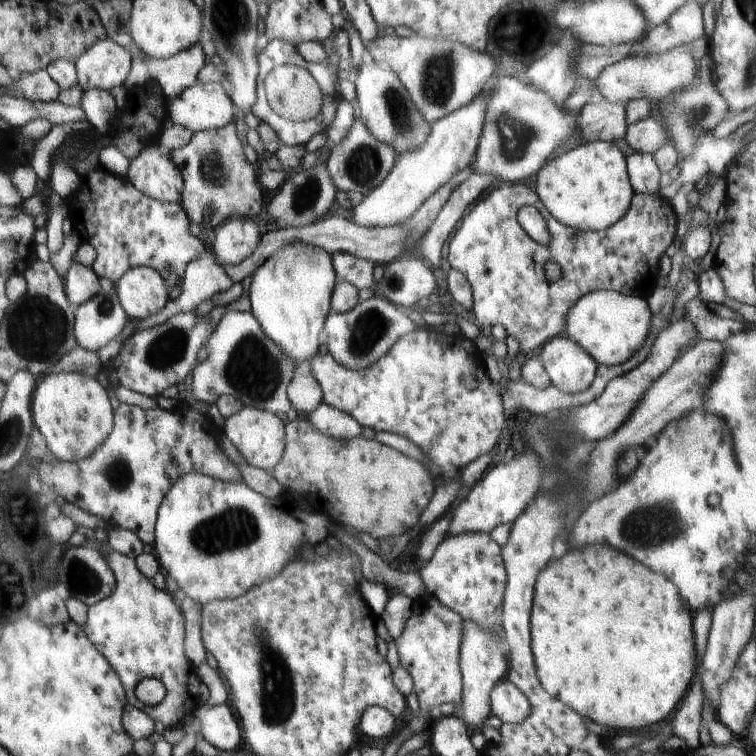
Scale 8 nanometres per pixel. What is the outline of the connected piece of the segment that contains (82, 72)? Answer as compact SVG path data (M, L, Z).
M112 38L102 40L77 63L80 88L85 91L90 89L110 91L117 86L126 86L128 78L132 74L134 61L134 54L128 52L124 46L121 46Z

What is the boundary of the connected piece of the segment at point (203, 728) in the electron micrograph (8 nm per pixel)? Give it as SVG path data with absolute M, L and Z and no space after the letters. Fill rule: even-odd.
M200 704L193 716L200 721L200 736L216 749L228 752L242 744L242 730L230 706Z

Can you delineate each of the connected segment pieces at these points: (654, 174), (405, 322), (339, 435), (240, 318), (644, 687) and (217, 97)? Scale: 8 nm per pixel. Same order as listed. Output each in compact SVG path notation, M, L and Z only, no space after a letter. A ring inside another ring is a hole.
M636 151L628 156L627 161L632 188L636 190L636 193L659 194L661 170L658 170L659 166L656 166L657 162L653 154Z
M381 295L372 296L368 300L360 300L350 312L339 314L334 312L327 317L323 325L326 331L328 353L340 366L350 370L366 370L379 362L394 347L395 343L414 330L414 322L392 302Z
M325 403L320 404L316 410L306 416L320 433L334 437L335 440L356 439L363 434L363 427L354 417Z
M232 311L222 316L207 343L208 358L192 372L192 396L211 406L222 396L238 398L243 407L287 414L292 408L286 388L292 380L296 362L288 357L270 337L251 312Z
M588 544L582 548L574 548L559 560L552 559L548 568L539 574L536 580L535 604L531 614L531 646L535 660L536 676L542 688L558 701L567 704L584 719L589 718L596 724L620 730L640 730L666 720L678 702L684 698L692 678L694 678L694 634L692 634L692 616L686 604L680 600L678 588L666 579L664 574L642 566L634 558L626 558L622 552L614 552L614 548L602 544Z
M196 82L170 102L168 118L192 132L218 130L232 120L232 104L222 84Z

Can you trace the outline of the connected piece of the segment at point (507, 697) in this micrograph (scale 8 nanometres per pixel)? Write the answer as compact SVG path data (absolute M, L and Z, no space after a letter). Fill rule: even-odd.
M508 680L496 684L491 693L491 715L502 723L520 724L530 716L530 712L532 712L530 700L522 690Z

